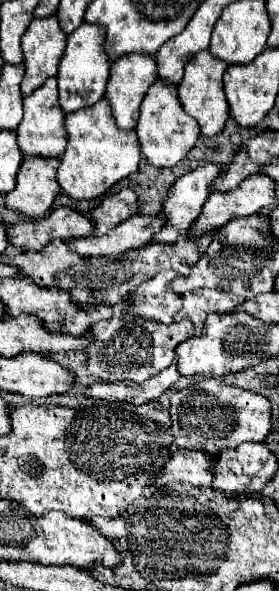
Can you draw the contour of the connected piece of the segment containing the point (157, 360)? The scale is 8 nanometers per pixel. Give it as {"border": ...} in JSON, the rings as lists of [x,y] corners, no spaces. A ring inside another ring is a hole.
{"border":[[[112,317],[106,321],[98,321],[90,329],[94,343],[84,349],[88,355],[88,371],[102,381],[134,381],[142,383],[174,361],[174,349],[182,341],[194,335],[194,327],[190,319],[176,321],[172,325],[140,319],[140,317]]]}

